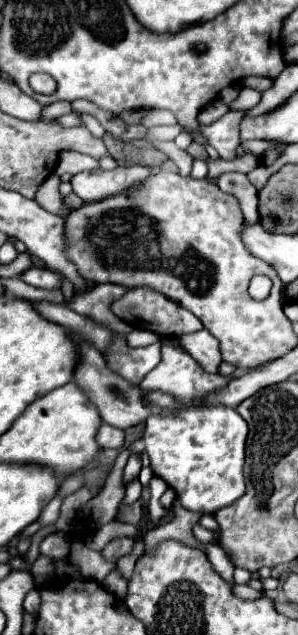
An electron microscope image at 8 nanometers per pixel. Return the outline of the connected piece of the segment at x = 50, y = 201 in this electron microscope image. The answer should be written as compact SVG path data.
M55 173L50 174L42 183L42 186L40 186L40 190L38 190L38 194L36 194L36 202L38 202L44 210L48 210L48 212L52 212L52 214L68 216L68 214L72 212L72 208L64 204L64 196L62 196L60 190L58 190L60 183L61 180L58 175Z

